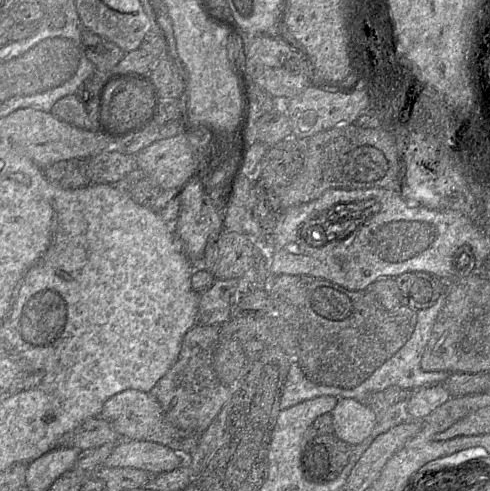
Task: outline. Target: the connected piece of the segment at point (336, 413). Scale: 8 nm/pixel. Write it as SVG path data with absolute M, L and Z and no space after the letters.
M353 398L338 399L331 415L333 433L352 446L363 442L376 424L371 407Z

